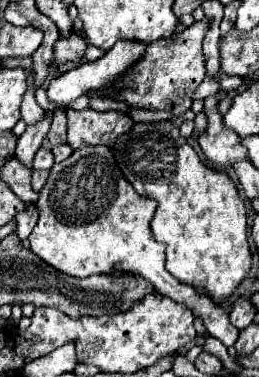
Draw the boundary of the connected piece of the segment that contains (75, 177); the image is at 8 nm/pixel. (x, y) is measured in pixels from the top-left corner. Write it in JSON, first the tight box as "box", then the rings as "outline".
{"box":[28,145,238,347],"outline":[[[104,145],[84,147],[72,153],[62,163],[50,169],[50,177],[38,197],[40,219],[28,241],[30,251],[54,269],[72,277],[90,277],[94,273],[110,273],[114,269],[142,275],[158,293],[184,303],[194,315],[200,315],[208,333],[232,347],[238,329],[228,321],[222,307],[214,305],[208,295],[198,295],[190,285],[176,281],[164,271],[164,245],[156,243],[150,231],[150,219],[156,211],[156,201],[134,193],[122,177],[112,151]]]}

